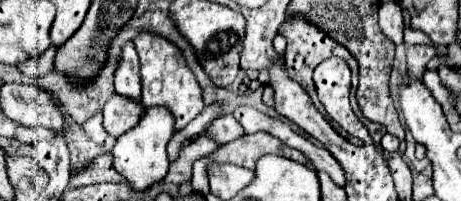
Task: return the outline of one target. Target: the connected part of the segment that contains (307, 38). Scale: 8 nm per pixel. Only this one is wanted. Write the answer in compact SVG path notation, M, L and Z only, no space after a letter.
M300 18L284 22L280 34L288 40L288 46L286 46L286 52L284 52L288 76L290 76L292 80L296 80L296 82L310 94L310 98L314 100L314 104L316 104L316 108L319 112L326 118L329 118L320 100L318 100L318 96L316 96L314 82L312 82L312 70L314 70L322 60L326 60L326 58L330 58L330 56L340 56L340 58L344 58L344 60L350 64L350 68L352 68L352 90L356 90L356 88L358 88L358 64L356 64L354 56L352 56L344 46L340 46L338 42L334 42L332 38L328 38L324 32L320 32L316 26L308 24L306 20L300 20Z

